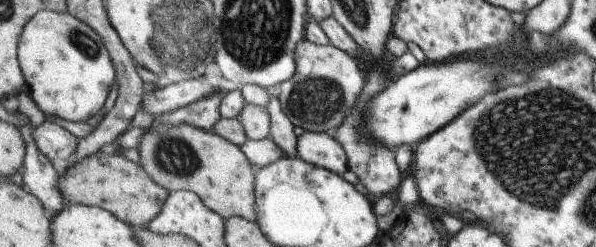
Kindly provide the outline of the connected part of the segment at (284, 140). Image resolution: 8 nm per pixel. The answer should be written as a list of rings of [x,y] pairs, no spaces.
[[[272,96],[267,108],[272,118],[272,134],[278,147],[281,147],[286,154],[285,157],[297,157],[298,136],[295,136],[295,125],[291,122],[290,115],[283,110],[280,97]]]

